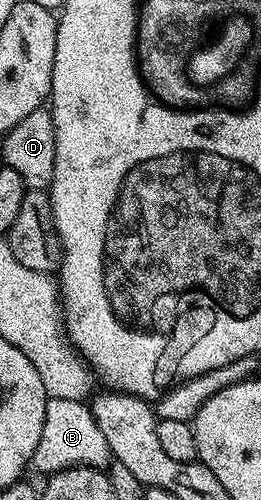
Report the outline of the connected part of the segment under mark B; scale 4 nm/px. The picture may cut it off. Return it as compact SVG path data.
M47 398L44 429L40 429L40 441L36 445L36 453L32 460L33 470L43 471L43 476L49 477L57 471L63 471L65 467L106 469L111 462L108 441L104 441L104 433L100 433L89 406L76 401Z

